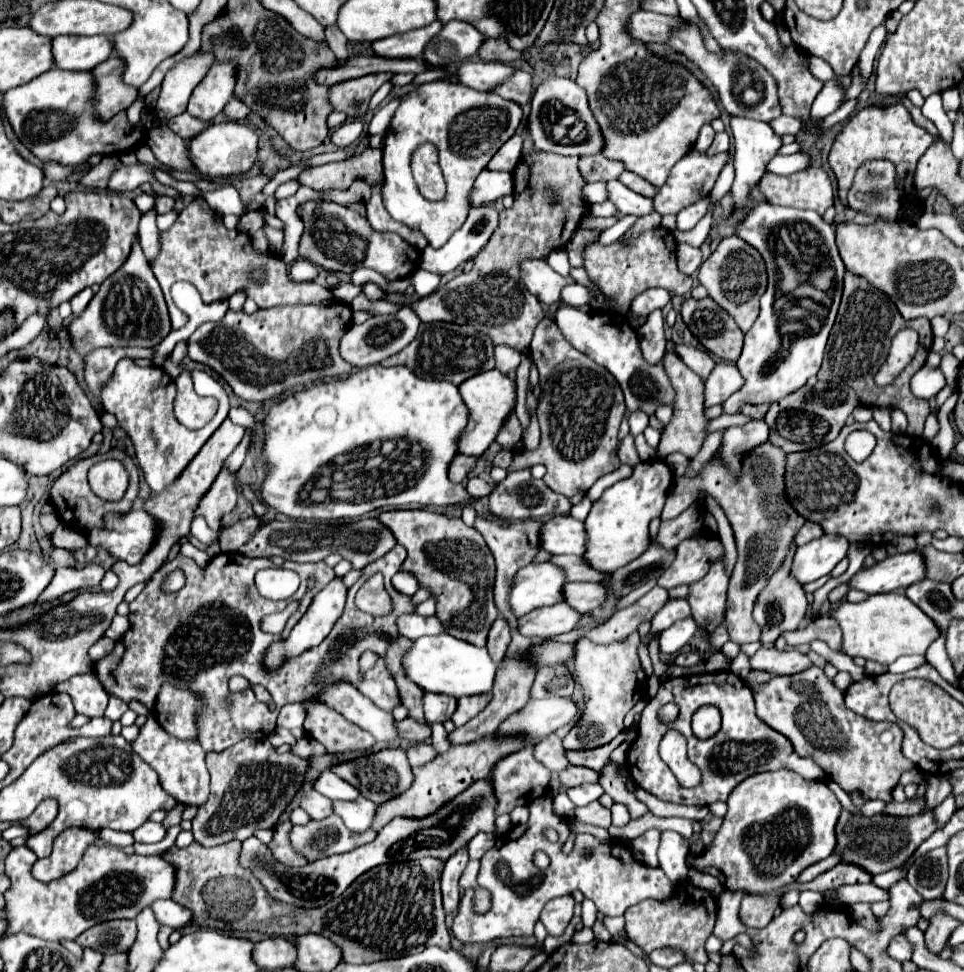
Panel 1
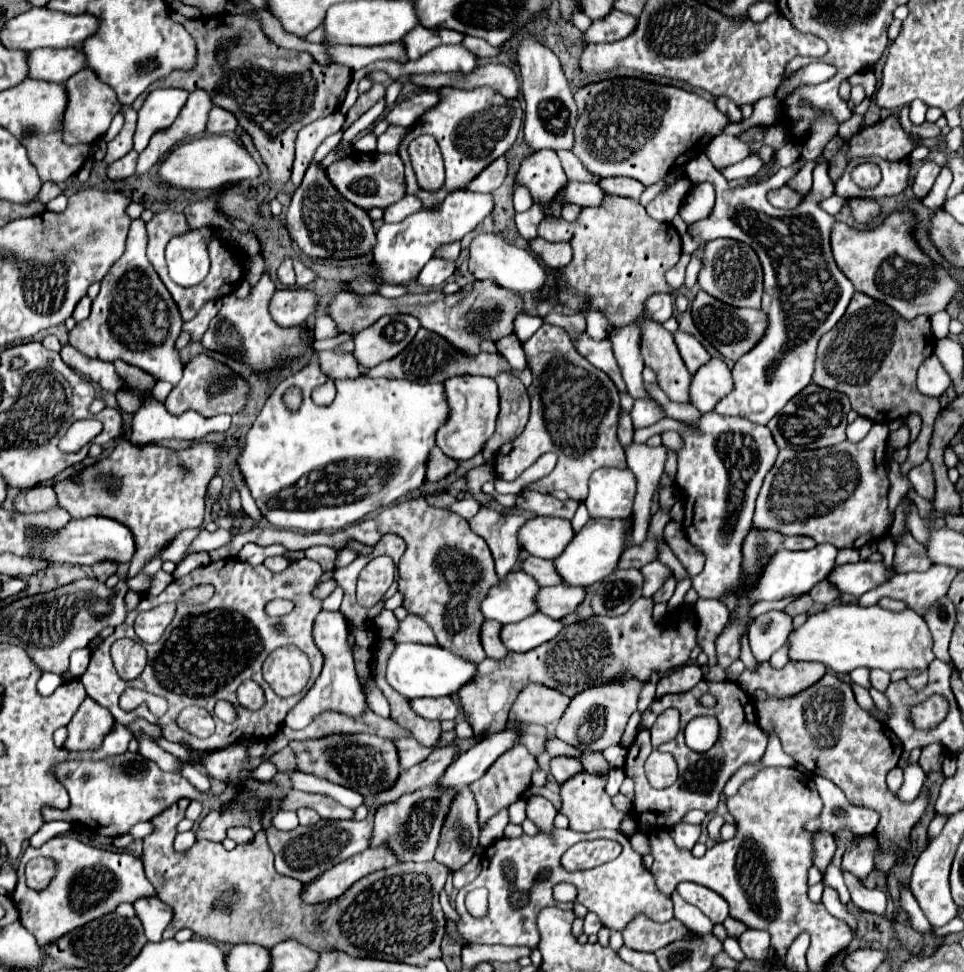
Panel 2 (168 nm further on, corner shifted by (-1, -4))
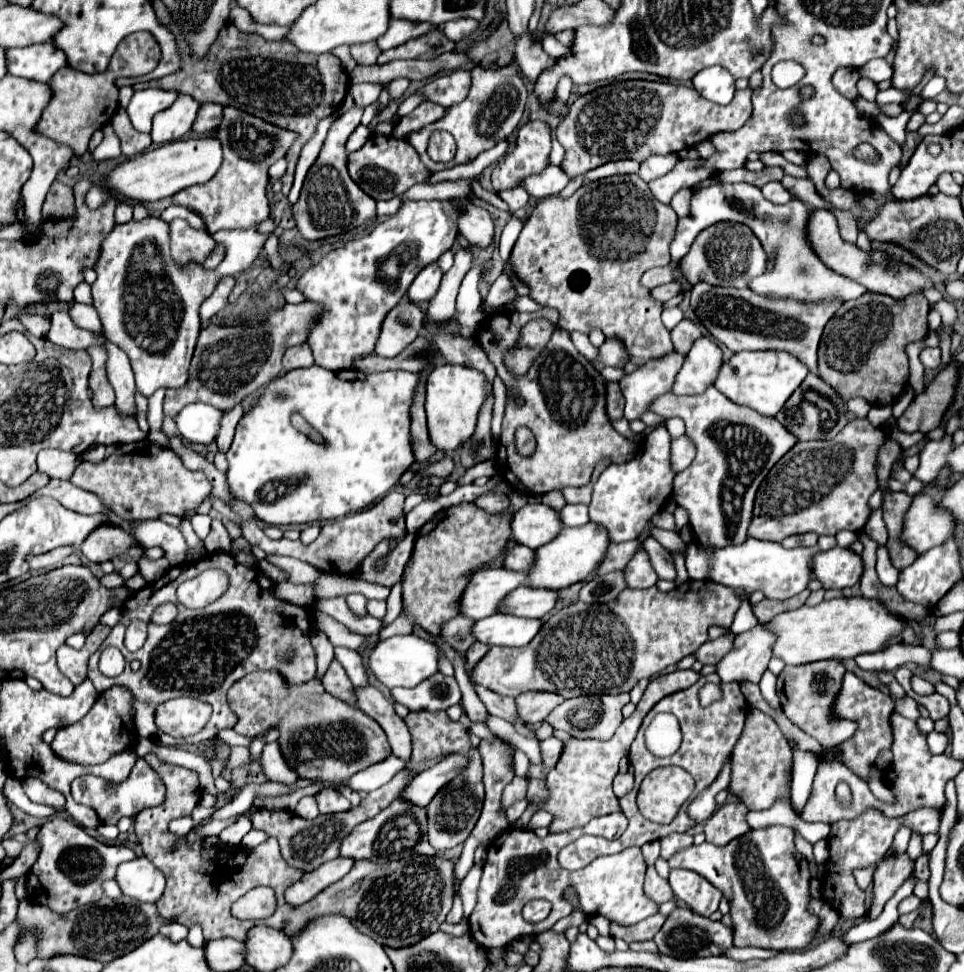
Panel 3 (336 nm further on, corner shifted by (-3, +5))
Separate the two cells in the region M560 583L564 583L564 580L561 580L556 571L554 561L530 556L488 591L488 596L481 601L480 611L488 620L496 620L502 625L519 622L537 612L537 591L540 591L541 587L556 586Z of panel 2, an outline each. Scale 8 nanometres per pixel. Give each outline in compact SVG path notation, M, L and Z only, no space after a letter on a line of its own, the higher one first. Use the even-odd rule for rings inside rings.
M530 556L524 562L522 561L519 568L532 576L536 583L540 584L540 587L556 586L564 583L552 560Z
M518 567L488 591L480 611L488 620L502 625L519 622L537 612L536 598L540 590L540 584Z

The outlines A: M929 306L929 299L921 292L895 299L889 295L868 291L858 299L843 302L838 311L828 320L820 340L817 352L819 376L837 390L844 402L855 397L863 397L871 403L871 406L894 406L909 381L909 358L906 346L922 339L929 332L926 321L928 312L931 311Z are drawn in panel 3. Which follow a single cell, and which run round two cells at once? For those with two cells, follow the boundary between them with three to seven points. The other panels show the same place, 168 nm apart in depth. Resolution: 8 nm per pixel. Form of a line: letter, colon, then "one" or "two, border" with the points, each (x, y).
A: one

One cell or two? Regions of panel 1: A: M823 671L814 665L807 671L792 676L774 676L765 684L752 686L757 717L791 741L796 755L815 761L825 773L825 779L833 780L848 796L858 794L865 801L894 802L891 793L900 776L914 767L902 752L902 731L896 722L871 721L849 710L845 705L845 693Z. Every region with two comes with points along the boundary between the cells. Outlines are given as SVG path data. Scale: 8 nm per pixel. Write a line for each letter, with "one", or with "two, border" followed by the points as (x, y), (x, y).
A: one

